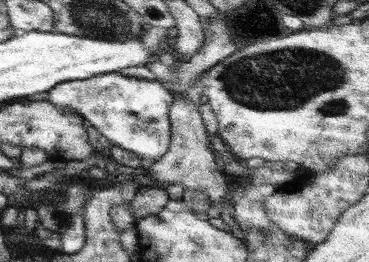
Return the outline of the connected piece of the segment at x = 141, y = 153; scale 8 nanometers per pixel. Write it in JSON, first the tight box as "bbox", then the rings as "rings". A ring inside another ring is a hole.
{"bbox":[47,72,174,163],"rings":[[[118,72],[106,73],[101,75],[96,75],[87,79],[80,80],[71,80],[66,82],[61,82],[52,87],[47,92],[47,101],[51,102],[57,108],[63,108],[63,110],[71,111],[71,113],[76,113],[77,116],[89,121],[91,126],[93,126],[105,139],[108,139],[111,143],[111,146],[117,148],[123,148],[124,150],[130,151],[132,154],[139,156],[142,160],[146,159],[148,163],[157,161],[163,154],[166,153],[170,144],[170,108],[171,104],[174,101],[173,91],[166,85],[156,80],[146,80],[131,76],[123,76]]]}

